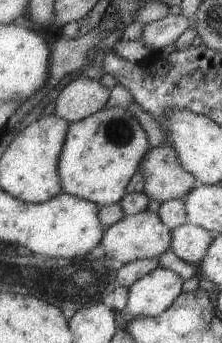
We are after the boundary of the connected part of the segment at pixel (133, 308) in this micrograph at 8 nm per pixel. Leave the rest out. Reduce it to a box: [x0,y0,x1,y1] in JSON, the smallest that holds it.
[126,267,184,317]

